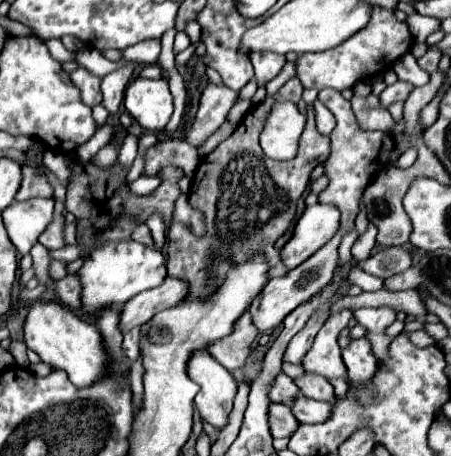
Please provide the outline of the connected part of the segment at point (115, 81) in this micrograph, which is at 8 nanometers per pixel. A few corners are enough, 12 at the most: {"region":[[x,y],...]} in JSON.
{"region":[[136,61],[102,79],[102,105],[120,111],[124,91],[134,77]]}

